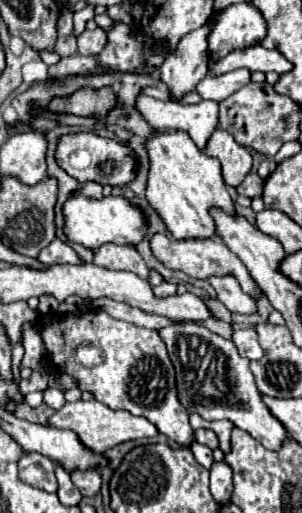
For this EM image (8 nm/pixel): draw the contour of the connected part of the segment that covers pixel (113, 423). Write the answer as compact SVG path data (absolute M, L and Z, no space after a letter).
M90 400L90 402L74 402L74 404L64 404L60 410L56 410L50 418L48 418L48 426L56 426L56 428L64 428L64 430L72 430L78 434L80 442L84 442L84 446L88 446L88 450L96 450L96 454L104 454L106 450L110 450L112 446L126 442L126 440L134 440L134 438L144 438L144 436L156 436L158 430L154 424L150 424L146 418L134 416L126 410L110 410L106 404L98 402L98 400Z

